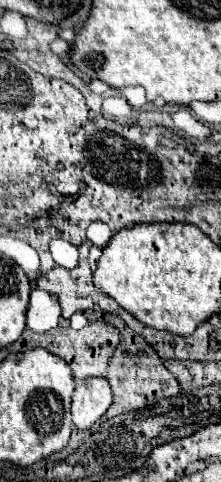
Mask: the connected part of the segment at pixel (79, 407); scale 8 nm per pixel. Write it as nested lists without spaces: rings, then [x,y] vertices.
[[[88,378],[76,384],[72,418],[76,428],[90,428],[112,406],[112,390],[106,378]]]

